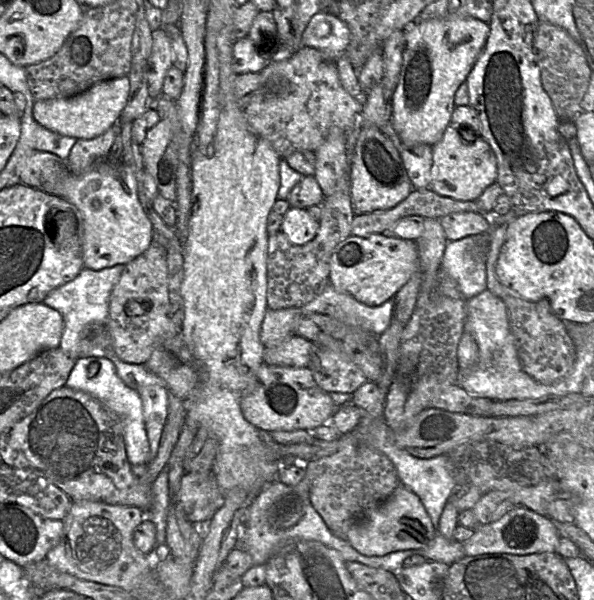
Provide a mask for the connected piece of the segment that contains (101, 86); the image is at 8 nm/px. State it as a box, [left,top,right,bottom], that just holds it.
[33,76,130,140]

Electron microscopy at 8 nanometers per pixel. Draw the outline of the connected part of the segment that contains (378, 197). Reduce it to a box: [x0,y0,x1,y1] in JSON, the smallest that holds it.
[349,123,414,215]

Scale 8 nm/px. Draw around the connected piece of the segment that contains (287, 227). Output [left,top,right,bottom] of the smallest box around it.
[281,207,319,245]

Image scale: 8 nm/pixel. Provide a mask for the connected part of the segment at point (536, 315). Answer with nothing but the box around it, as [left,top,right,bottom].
[486,226,576,383]

